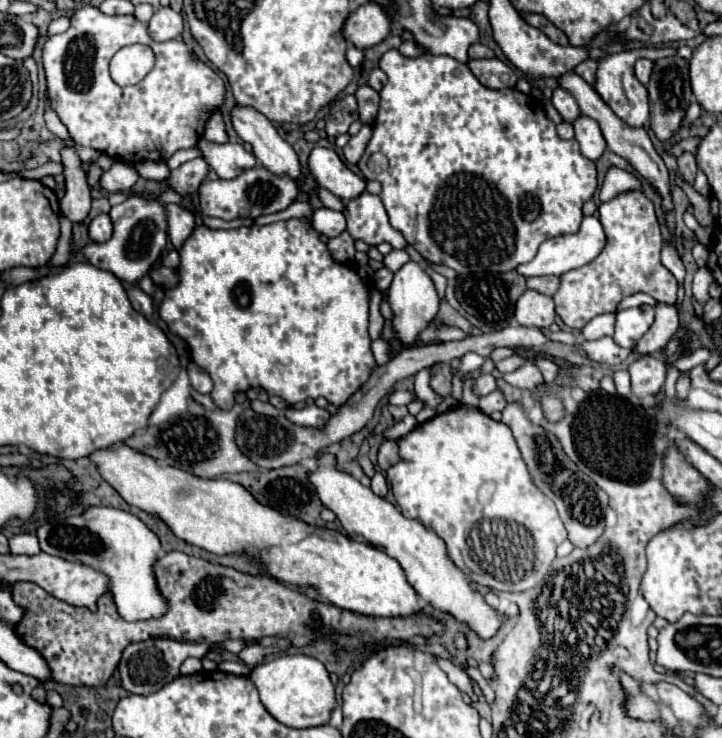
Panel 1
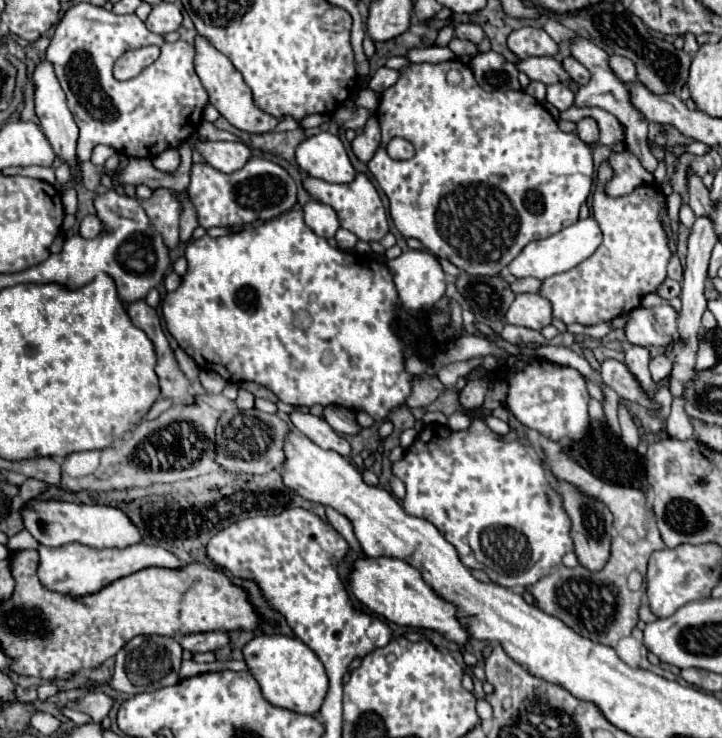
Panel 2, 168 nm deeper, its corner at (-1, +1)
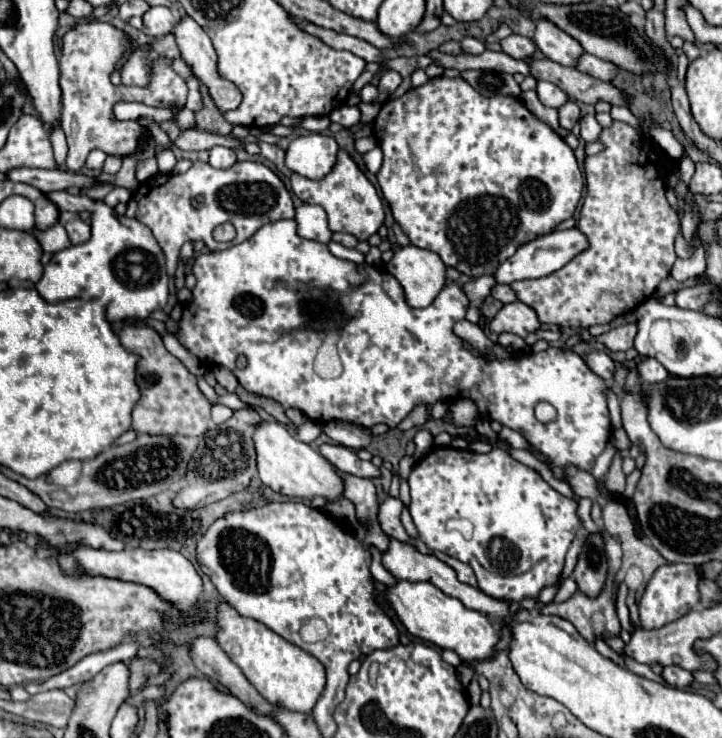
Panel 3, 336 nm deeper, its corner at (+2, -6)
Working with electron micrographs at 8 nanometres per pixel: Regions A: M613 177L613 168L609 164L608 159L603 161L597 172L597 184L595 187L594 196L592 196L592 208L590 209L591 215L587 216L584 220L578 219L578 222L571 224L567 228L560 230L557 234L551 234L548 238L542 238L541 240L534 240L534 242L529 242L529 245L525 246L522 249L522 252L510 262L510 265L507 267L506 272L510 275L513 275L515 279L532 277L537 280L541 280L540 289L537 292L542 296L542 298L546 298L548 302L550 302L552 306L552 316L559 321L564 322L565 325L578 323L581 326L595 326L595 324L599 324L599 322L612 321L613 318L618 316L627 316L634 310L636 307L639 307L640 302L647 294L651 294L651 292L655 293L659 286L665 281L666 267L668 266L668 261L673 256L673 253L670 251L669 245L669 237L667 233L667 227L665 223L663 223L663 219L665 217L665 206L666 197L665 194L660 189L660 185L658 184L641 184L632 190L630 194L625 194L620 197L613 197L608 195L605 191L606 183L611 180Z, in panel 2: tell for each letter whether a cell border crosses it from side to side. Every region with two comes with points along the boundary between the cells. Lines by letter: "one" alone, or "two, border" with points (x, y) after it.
A: two, border (590, 215), (595, 219), (602, 234), (597, 248), (576, 265), (541, 280)

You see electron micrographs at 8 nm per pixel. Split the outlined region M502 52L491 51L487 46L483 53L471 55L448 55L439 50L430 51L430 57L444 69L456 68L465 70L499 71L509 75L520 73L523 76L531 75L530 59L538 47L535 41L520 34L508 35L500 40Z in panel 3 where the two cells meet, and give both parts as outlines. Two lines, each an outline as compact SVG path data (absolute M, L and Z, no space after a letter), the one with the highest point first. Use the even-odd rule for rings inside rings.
M520 34L508 35L500 40L501 50L519 60L530 61L538 47L535 41Z
M487 46L479 55L471 55L470 53L448 55L439 50L430 51L429 55L435 63L439 63L444 69L456 68L461 72L465 70L490 70L509 75L517 73L523 76L531 75L529 61L515 59L503 52L491 51Z

